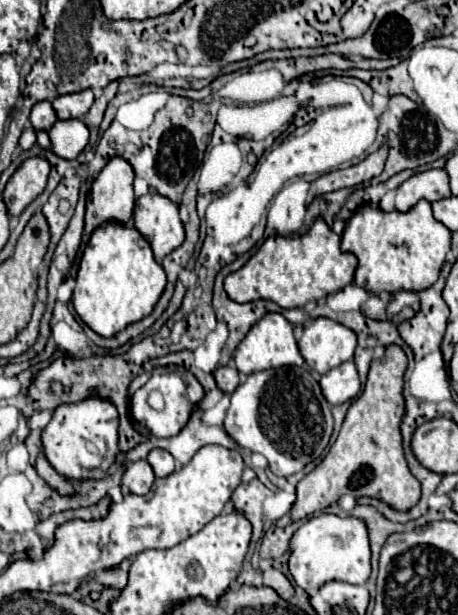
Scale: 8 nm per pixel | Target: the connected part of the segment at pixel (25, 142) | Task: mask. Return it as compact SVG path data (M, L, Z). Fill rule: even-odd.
M26 126L26 128L22 130L22 136L20 136L20 140L18 140L18 146L20 146L22 150L30 150L30 148L34 146L34 142L36 142L36 134L32 134L32 126Z

